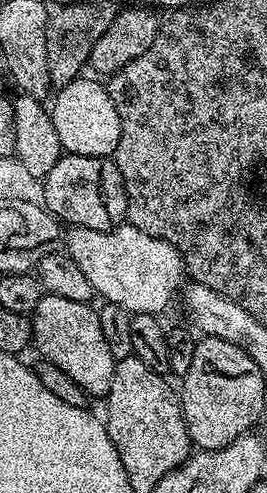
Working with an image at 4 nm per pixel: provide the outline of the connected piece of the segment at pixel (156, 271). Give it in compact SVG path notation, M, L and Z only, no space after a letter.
M129 223L117 225L116 228L108 231L71 228L65 234L64 249L74 260L76 267L80 267L80 271L84 271L84 275L88 275L88 283L92 283L95 294L99 298L103 297L101 299L103 302L119 305L121 309L131 315L136 313L162 315L162 312L173 303L174 296L177 293L179 296L184 285L182 256L178 254L176 247L172 247L164 239L140 231L135 225Z

